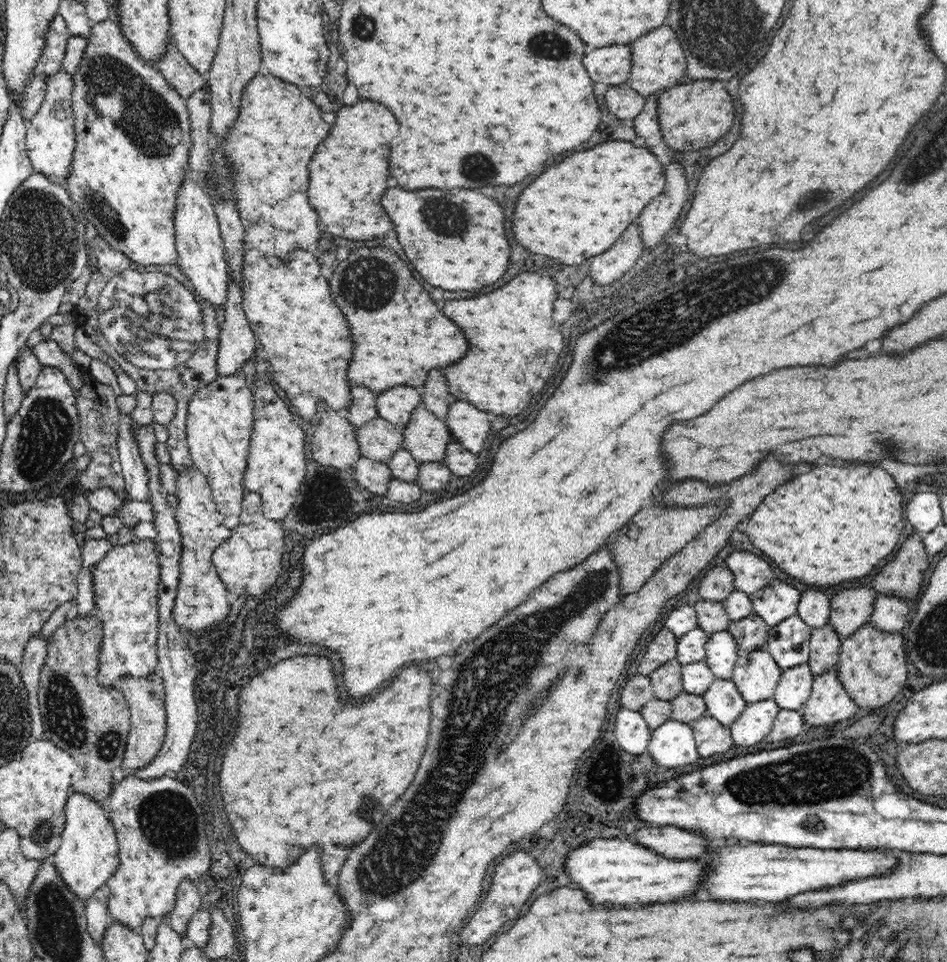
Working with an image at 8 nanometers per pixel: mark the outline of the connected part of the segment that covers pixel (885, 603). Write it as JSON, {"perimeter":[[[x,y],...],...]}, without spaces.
{"perimeter":[[[885,594],[878,595],[874,601],[870,623],[880,629],[900,632],[908,622],[908,614],[910,614],[908,600]]]}

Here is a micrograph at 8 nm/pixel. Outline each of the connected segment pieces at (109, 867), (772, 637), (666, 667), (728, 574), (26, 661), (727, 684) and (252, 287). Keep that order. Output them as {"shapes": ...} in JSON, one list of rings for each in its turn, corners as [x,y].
{"shapes":[[[[78,790],[68,798],[65,806],[65,827],[61,844],[54,854],[54,866],[60,877],[86,902],[100,888],[105,888],[110,877],[117,872],[119,864],[119,842],[115,828],[111,825],[104,802],[95,800],[86,792]]],[[[794,613],[770,628],[764,648],[783,671],[800,666],[809,659],[812,629]]],[[[677,658],[658,666],[649,677],[654,696],[658,700],[674,700],[683,691],[681,664]]],[[[714,567],[701,579],[698,590],[702,600],[723,602],[735,590],[733,572],[727,568]]],[[[40,633],[31,636],[25,648],[21,664],[17,666],[18,673],[26,685],[28,693],[28,713],[32,714],[32,736],[38,740],[44,732],[42,720],[40,720],[40,705],[38,702],[37,685],[40,684],[40,670],[46,658],[45,645],[48,639],[41,638]]],[[[716,677],[703,694],[707,715],[729,727],[742,714],[747,702],[732,679]]],[[[250,230],[246,234],[246,238],[241,241],[243,244],[243,262],[241,262],[241,308],[244,311],[245,318],[248,319],[249,326],[253,330],[253,334],[260,344],[262,344],[264,352],[268,357],[269,369],[272,371],[272,377],[270,380],[274,380],[276,384],[286,393],[286,397],[292,403],[292,410],[296,417],[305,422],[306,424],[318,424],[321,420],[320,414],[318,414],[317,405],[320,402],[324,402],[330,408],[345,414],[351,401],[350,384],[348,384],[348,378],[344,376],[344,368],[348,368],[348,356],[352,356],[352,340],[348,340],[348,324],[344,324],[344,314],[340,312],[340,308],[336,308],[336,302],[332,300],[332,294],[328,292],[328,280],[322,276],[320,272],[320,264],[316,262],[316,258],[310,254],[310,250],[296,250],[292,254],[292,258],[288,262],[278,262],[278,258],[270,262],[268,258],[268,252],[264,250],[264,254],[260,254],[260,247],[257,238],[254,238],[254,244],[252,244],[252,235]]]]}

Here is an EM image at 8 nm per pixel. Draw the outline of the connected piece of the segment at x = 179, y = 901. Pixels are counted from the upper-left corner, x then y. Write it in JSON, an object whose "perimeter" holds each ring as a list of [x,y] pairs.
{"perimeter":[[[183,881],[178,887],[175,896],[175,908],[171,913],[172,927],[185,941],[188,923],[199,912],[201,905],[200,894],[194,881]]]}

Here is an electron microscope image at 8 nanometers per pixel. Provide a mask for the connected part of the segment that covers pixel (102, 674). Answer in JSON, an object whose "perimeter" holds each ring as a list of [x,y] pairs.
{"perimeter":[[[152,540],[116,546],[91,568],[95,607],[102,612],[97,676],[103,685],[116,685],[118,677],[146,677],[154,672],[158,638],[158,589],[162,565]]]}

